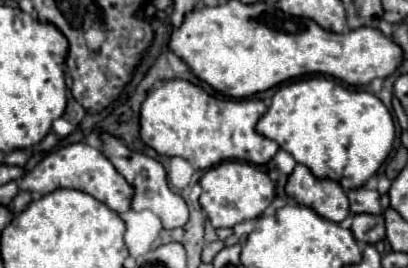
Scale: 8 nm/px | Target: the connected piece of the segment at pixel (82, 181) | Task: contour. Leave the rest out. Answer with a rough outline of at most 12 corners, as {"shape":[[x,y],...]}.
{"shape":[[78,142],[42,156],[20,190],[72,188],[130,210],[134,188],[96,148]]}

